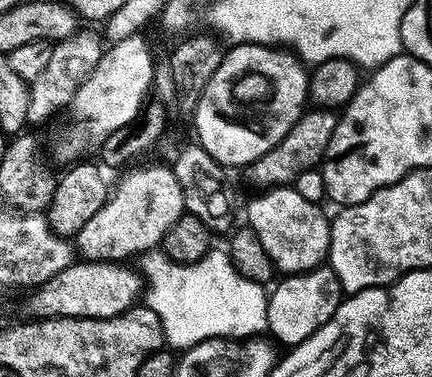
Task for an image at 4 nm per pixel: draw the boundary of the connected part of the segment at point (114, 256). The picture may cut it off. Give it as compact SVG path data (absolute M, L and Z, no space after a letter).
M161 164L137 167L141 166L130 167L124 173L126 176L110 191L109 201L101 207L99 214L91 214L91 222L77 232L75 248L80 255L82 252L85 260L129 262L132 256L140 258L154 251L171 226L186 215L183 190L172 167L165 165L164 168Z

